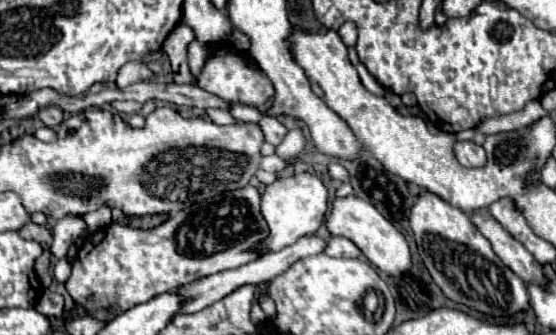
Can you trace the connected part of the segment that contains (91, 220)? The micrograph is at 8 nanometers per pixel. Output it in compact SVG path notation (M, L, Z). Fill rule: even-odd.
M100 208L98 212L90 212L84 216L84 222L88 226L88 232L94 232L94 230L100 230L104 226L110 224L110 218L112 218L112 211L108 208Z

